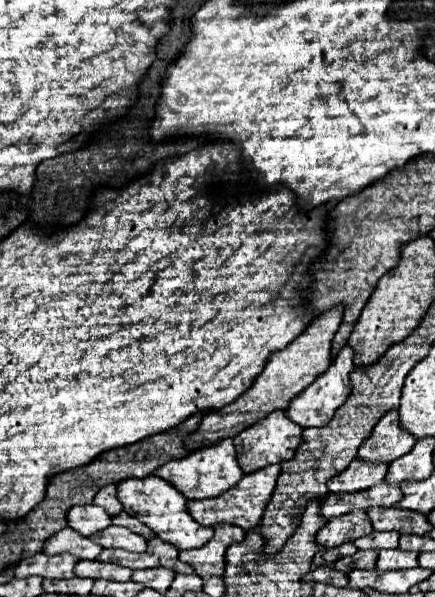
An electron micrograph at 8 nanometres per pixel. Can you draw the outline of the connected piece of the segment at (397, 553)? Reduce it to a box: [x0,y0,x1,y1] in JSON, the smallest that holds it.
[378,549,418,571]

